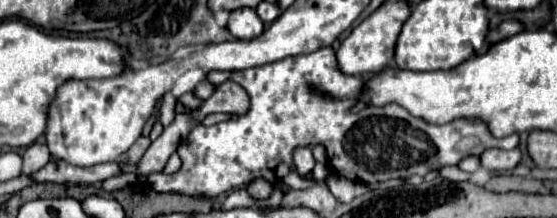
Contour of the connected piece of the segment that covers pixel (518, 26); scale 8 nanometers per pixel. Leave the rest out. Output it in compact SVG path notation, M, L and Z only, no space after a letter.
M508 19L508 21L500 23L500 27L498 27L496 31L492 31L488 39L490 39L490 43L496 43L496 41L500 41L500 39L506 39L506 37L510 37L510 35L520 33L522 29L524 29L524 25L522 25L520 21L516 21L516 19Z

